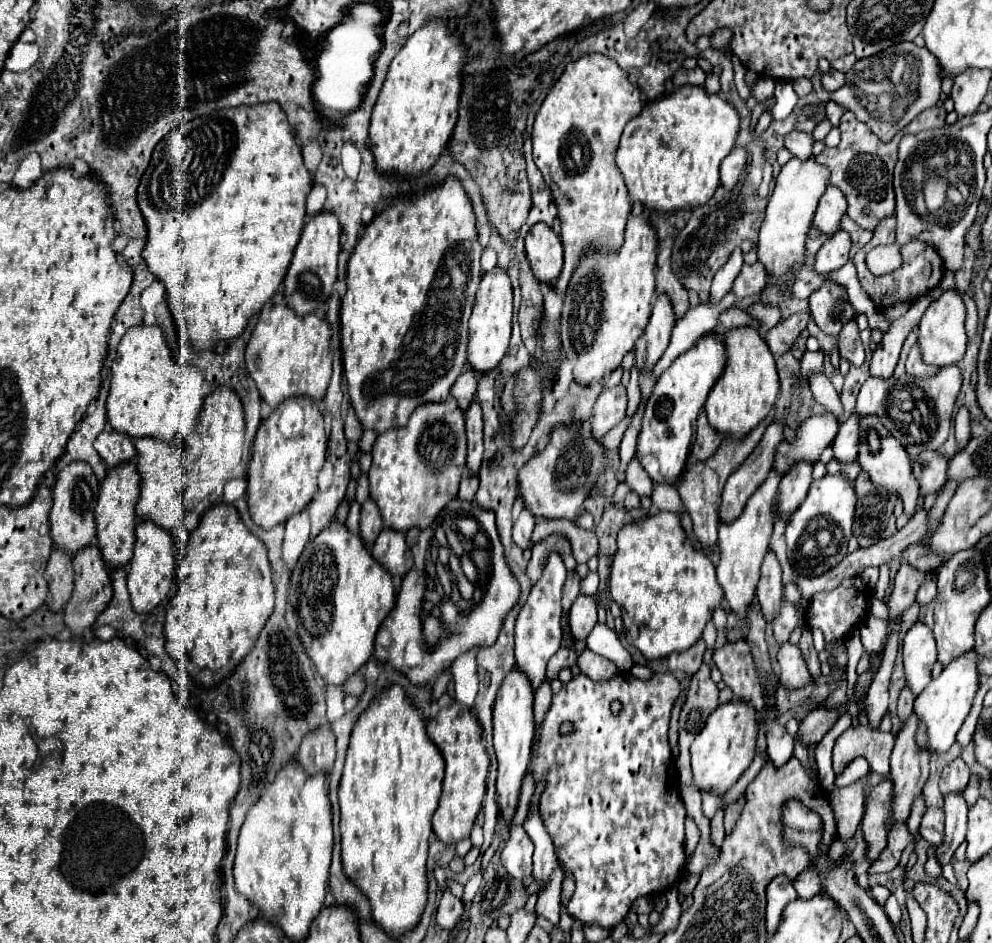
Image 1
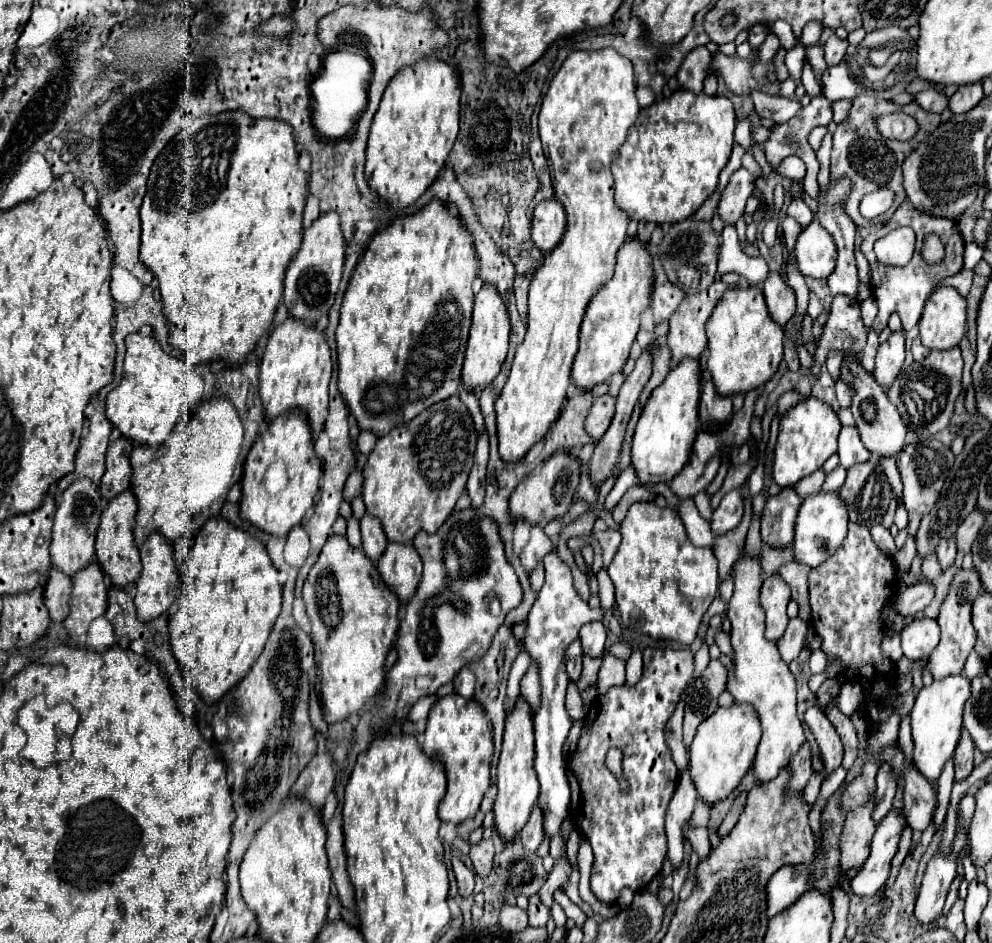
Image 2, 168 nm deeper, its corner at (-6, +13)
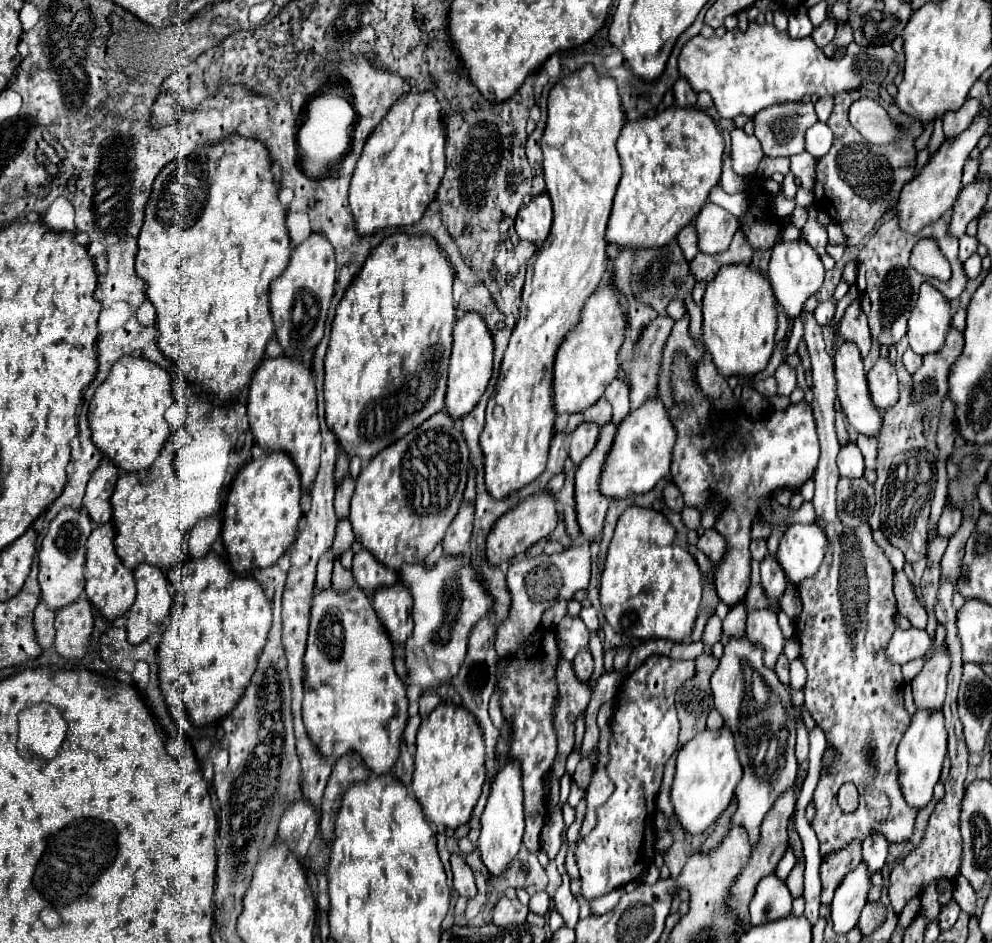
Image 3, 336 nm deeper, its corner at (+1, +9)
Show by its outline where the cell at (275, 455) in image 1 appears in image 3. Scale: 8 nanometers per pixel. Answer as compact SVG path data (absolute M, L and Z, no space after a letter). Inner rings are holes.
M271 452L247 462L233 480L225 502L221 538L229 554L229 566L235 576L249 576L251 566L273 566L293 544L301 520L301 482L293 460L285 452Z

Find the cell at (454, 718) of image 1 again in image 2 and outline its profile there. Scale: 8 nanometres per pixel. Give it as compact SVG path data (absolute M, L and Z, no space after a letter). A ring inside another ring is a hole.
M460 694L440 698L430 710L422 746L424 752L440 756L446 768L448 790L438 808L440 820L462 824L466 818L474 818L490 786L490 758L494 754L492 728L486 720L484 708L480 708L480 704L474 698L468 700Z

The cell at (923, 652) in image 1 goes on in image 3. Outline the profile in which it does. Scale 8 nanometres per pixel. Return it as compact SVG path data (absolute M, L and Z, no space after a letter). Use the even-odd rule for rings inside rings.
M897 628L885 648L885 656L891 664L905 664L915 658L923 658L931 646L931 640L925 630Z

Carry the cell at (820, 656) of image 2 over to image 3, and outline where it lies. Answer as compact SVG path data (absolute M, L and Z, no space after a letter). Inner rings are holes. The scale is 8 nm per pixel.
M800 658L790 663L790 684L795 690L803 689L807 681L807 671Z

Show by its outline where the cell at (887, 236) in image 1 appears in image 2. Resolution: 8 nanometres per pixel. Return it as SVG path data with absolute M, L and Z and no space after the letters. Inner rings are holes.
M906 200L906 202L896 210L896 214L892 216L890 222L886 222L880 230L868 234L868 236L862 240L860 250L864 252L866 260L870 262L870 268L872 268L872 294L874 294L874 298L876 298L876 302L878 302L878 316L876 316L876 320L874 320L874 324L872 324L872 328L874 328L876 332L882 332L882 328L888 324L890 314L896 312L896 314L900 316L900 320L902 320L904 330L908 332L912 326L918 324L918 320L920 320L920 316L922 316L924 300L930 296L932 288L934 288L940 280L944 280L944 278L956 274L956 272L962 268L964 240L962 240L962 236L960 236L960 232L958 232L958 228L956 228L956 222L954 222L954 220L934 218L934 216L930 216L930 214L918 212L918 210L914 210L912 204L908 204L908 200ZM900 226L910 226L910 228L914 230L914 234L916 234L916 250L914 250L914 256L912 256L910 264L904 266L904 268L884 266L884 264L880 264L880 262L876 260L874 250L872 250L872 244L874 244L878 238L882 238L884 234L888 234L888 232L892 232L894 228L900 228ZM930 234L936 234L936 236L942 240L944 252L946 252L944 258L942 258L940 262L936 262L936 264L928 264L928 262L922 258L922 244L924 244L924 238L930 236Z

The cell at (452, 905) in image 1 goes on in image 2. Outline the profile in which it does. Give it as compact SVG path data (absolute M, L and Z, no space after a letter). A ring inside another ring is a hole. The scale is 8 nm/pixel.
M458 858L452 860L452 870L454 870L456 882L458 882L458 894L464 896L464 898L470 896L472 890L474 890L474 876L472 876L472 872Z

